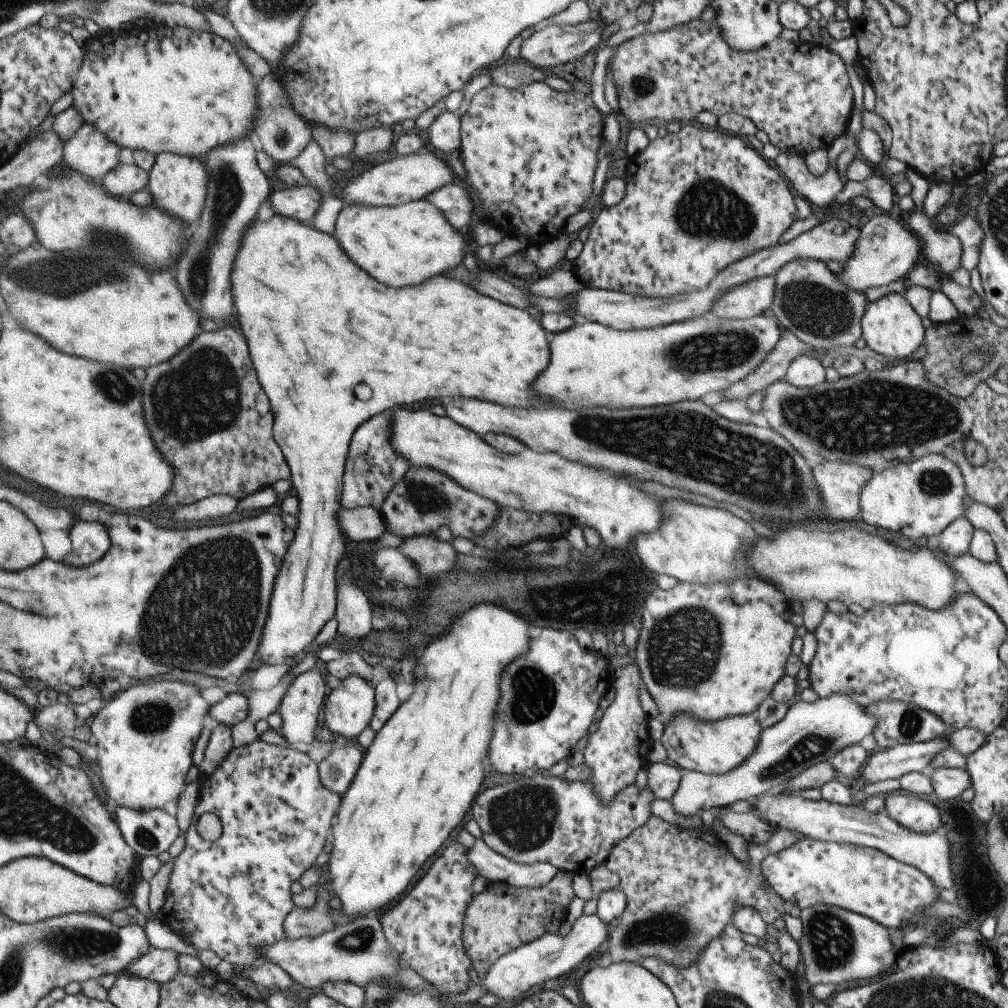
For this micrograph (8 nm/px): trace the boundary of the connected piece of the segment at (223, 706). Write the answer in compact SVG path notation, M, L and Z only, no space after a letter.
M228 689L227 696L210 707L209 715L226 726L235 726L250 716L249 701L240 691Z

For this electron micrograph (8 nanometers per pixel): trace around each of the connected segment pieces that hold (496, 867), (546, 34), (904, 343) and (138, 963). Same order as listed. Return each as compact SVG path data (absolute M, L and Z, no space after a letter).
M475 838L473 847L466 850L466 858L476 868L476 872L490 882L506 882L516 887L546 886L558 872L555 866L547 862L518 864L508 860L502 854L496 854L482 838Z
M601 19L587 20L576 26L546 23L529 38L524 39L519 60L546 73L560 64L575 64L582 56L590 53L590 50L601 46L602 32L604 32L604 25Z
M896 292L869 302L866 312L862 316L862 338L866 344L876 352L888 358L908 358L923 345L926 330L922 325L922 318L914 312L904 295Z
M152 947L144 956L128 965L123 974L142 976L146 980L158 983L170 982L180 974L178 952L172 949L156 949Z

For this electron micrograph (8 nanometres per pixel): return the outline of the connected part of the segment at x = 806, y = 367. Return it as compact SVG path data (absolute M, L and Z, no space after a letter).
M799 355L789 364L784 379L798 388L812 388L825 381L825 368L817 358Z

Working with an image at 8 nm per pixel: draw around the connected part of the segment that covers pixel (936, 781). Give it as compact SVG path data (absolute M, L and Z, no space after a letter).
M938 768L929 776L934 786L934 798L952 799L972 787L967 768Z

